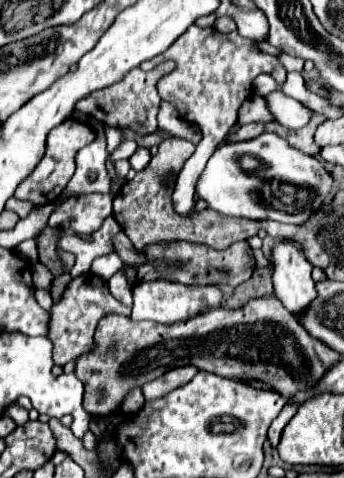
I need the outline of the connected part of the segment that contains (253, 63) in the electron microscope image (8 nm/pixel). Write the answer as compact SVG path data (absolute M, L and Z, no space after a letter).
M191 25L165 53L144 61L140 68L143 71L151 71L159 63L169 59L175 61L175 69L163 75L163 79L159 81L159 96L163 101L171 103L185 121L199 125L203 133L203 139L197 145L195 153L183 165L173 193L175 211L187 215L195 205L195 183L199 181L199 175L203 173L203 167L207 165L207 159L213 155L215 147L225 139L225 135L237 123L237 111L241 103L249 97L253 89L253 79L259 73L267 71L273 73L277 81L285 81L287 71L277 61L277 57L259 53L255 45L249 39L243 39L239 33L223 35L215 27L201 29L197 25Z

